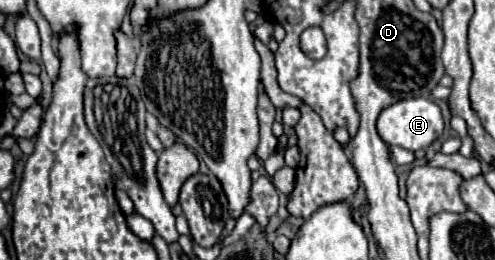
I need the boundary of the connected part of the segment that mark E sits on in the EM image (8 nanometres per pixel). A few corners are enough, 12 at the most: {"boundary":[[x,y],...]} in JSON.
{"boundary":[[428,98],[384,108],[378,134],[388,146],[428,148],[442,136],[440,108]]}

